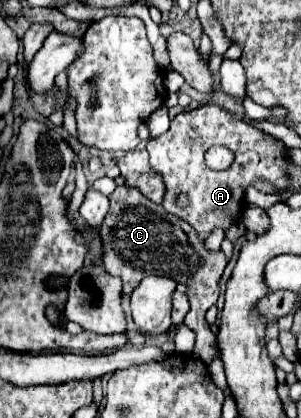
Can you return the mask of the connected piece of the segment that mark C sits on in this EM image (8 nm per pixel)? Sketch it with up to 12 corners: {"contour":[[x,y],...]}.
{"contour":[[116,187],[98,229],[124,297],[148,275],[186,283],[192,355],[220,357],[204,313],[224,253],[138,189]]}

